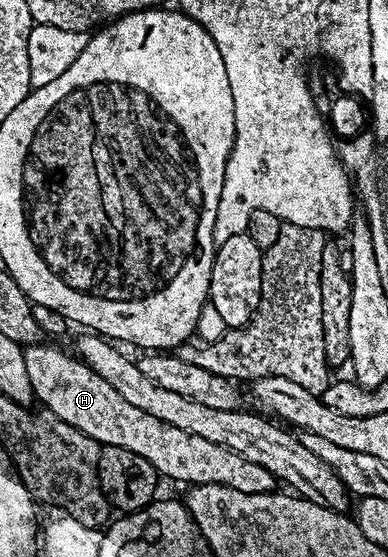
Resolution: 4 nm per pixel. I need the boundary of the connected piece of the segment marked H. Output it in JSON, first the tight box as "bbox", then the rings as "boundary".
{"bbox":[24,342,278,494],"boundary":[[[37,342],[29,344],[24,348],[26,374],[30,378],[33,397],[35,397],[37,401],[41,400],[41,402],[44,403],[41,405],[43,405],[47,411],[52,412],[62,422],[66,422],[70,426],[82,430],[82,434],[94,438],[102,446],[109,444],[110,446],[122,446],[125,450],[131,450],[133,454],[138,454],[141,458],[146,458],[146,462],[150,462],[150,466],[154,466],[154,470],[163,477],[163,479],[165,476],[168,480],[181,480],[181,482],[184,483],[184,486],[195,486],[197,484],[230,486],[230,490],[242,490],[242,494],[266,494],[267,492],[277,491],[278,481],[275,476],[270,474],[270,470],[266,470],[266,466],[258,466],[258,462],[250,462],[247,458],[242,458],[242,454],[234,454],[234,450],[230,450],[226,446],[218,446],[218,442],[206,442],[206,438],[198,438],[198,434],[186,434],[186,430],[178,430],[178,426],[170,426],[170,422],[162,422],[160,419],[154,418],[154,414],[146,414],[146,410],[138,410],[138,406],[126,402],[126,398],[122,398],[122,394],[118,394],[118,390],[114,390],[114,386],[110,386],[110,382],[106,382],[106,378],[101,378],[99,374],[94,374],[94,370],[90,370],[90,366],[86,366],[83,360],[72,355],[70,352],[69,354],[62,352],[52,344],[55,343]]]}

